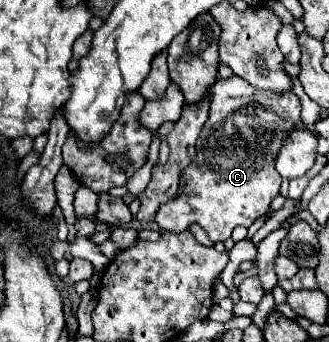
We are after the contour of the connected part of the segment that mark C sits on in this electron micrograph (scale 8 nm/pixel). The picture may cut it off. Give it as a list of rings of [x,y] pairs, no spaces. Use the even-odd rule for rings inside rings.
[[[238,75],[218,79],[212,87],[210,117],[196,143],[196,157],[180,173],[178,193],[160,207],[154,221],[176,233],[186,231],[190,223],[198,223],[212,243],[226,241],[238,225],[250,227],[280,193],[282,179],[274,169],[274,161],[290,125],[298,123],[300,99],[292,91],[264,91]]]

